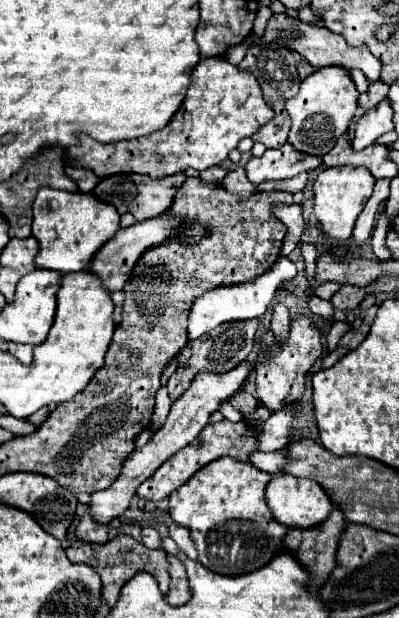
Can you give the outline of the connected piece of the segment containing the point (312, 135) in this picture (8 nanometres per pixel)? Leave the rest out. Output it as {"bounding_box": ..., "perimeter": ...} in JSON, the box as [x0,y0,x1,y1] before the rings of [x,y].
{"bounding_box":[286,65,358,155],"perimeter":[[[328,65],[326,69],[316,69],[300,83],[300,91],[294,99],[286,103],[286,111],[292,119],[292,129],[288,141],[302,153],[326,155],[336,139],[348,129],[350,119],[358,107],[358,89],[348,73],[348,69],[338,69],[338,65]]]}

